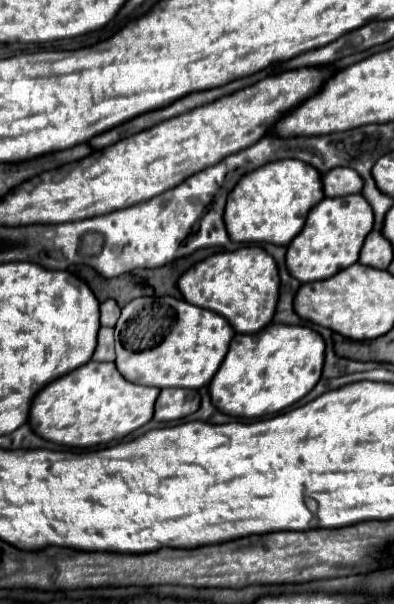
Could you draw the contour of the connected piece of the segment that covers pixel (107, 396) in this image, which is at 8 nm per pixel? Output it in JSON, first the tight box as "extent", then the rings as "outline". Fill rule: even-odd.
{"extent":[29,362,159,448],"outline":[[[87,362],[77,370],[57,378],[35,394],[29,414],[29,426],[41,438],[75,448],[91,448],[123,438],[129,432],[147,424],[153,416],[153,406],[159,388],[127,382],[113,362]]]}

